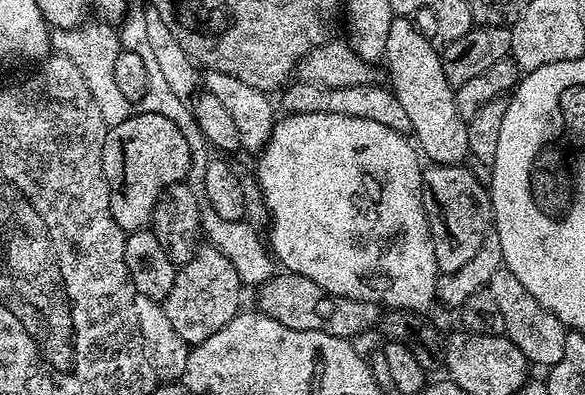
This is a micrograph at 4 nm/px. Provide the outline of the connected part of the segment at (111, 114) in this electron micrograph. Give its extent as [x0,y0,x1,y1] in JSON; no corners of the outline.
[51,24,133,128]

